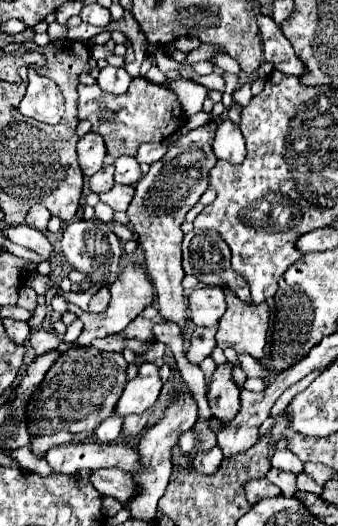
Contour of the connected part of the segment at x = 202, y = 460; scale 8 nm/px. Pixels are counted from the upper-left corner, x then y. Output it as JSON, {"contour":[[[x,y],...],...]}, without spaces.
{"contour":[[[217,444],[211,450],[199,450],[195,460],[193,460],[193,466],[199,468],[201,472],[205,472],[205,474],[211,474],[211,472],[217,470],[221,460],[223,460],[223,452],[219,450],[219,444]]]}

